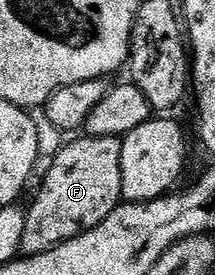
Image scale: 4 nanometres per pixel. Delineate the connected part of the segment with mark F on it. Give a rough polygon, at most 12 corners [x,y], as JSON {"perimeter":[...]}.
{"perimeter":[[80,135],[27,206],[21,254],[98,227],[122,201],[119,137]]}

